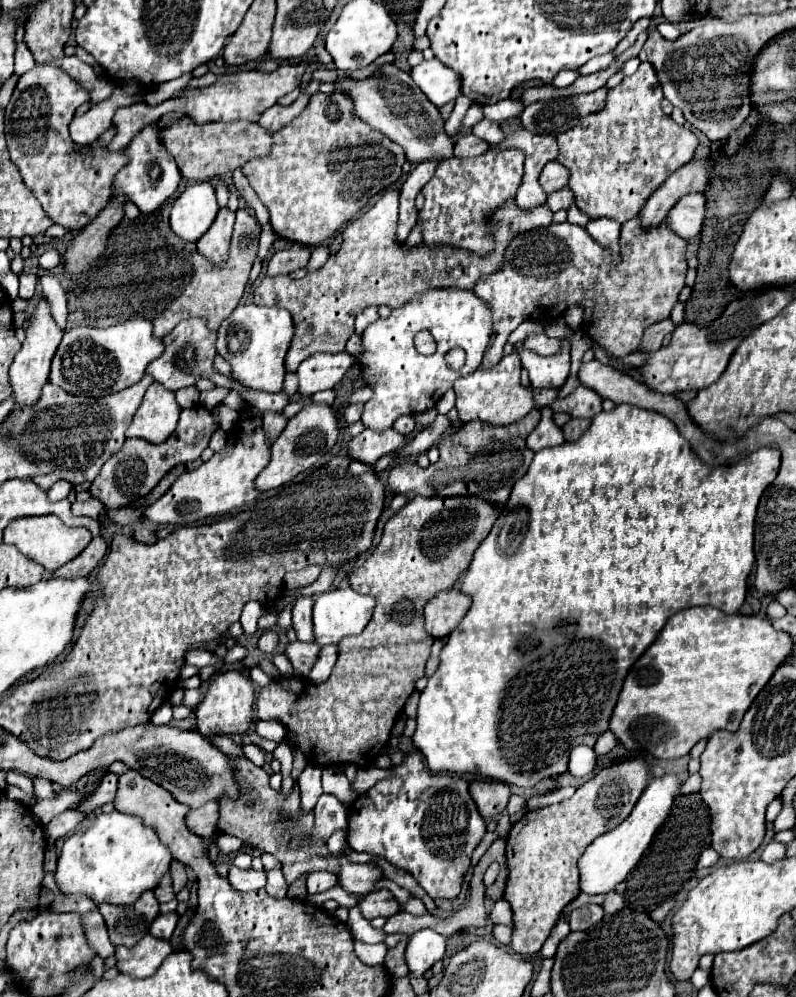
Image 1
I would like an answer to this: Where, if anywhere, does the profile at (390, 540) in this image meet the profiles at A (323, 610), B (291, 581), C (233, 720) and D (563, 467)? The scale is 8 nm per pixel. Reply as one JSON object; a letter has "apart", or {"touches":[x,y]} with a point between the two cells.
{"A":{"touches":[371,616]},"B":"apart","C":{"touches":[255,703]},"D":{"touches":[483,540]}}

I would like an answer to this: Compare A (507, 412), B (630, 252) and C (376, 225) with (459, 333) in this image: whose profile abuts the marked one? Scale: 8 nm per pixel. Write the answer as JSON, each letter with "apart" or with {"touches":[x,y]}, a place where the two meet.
{"A":{"touches":[466,375]},"B":{"touches":[489,309]},"C":{"touches":[432,289]}}

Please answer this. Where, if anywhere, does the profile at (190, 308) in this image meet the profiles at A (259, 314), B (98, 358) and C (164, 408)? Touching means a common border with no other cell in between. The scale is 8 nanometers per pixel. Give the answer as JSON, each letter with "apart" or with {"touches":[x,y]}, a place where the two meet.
{"A":{"touches":[228,315]},"B":{"touches":[153,330]},"C":"apart"}

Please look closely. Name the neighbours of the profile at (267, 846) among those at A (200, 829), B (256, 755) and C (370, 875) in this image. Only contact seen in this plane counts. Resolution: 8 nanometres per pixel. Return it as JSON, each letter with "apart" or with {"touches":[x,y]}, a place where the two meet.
{"A":{"touches":[218,818]},"B":{"touches":[253,762]},"C":{"touches":[340,864]}}

